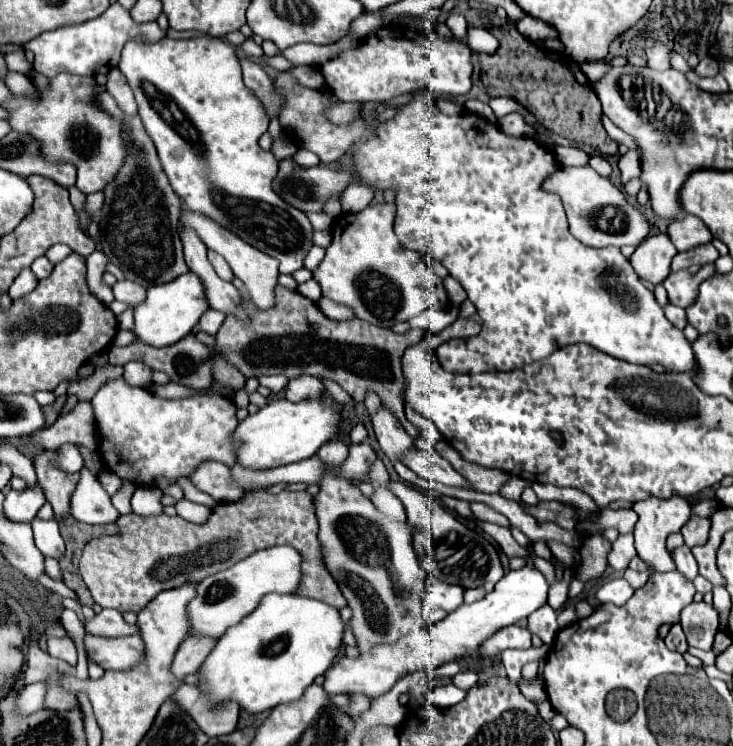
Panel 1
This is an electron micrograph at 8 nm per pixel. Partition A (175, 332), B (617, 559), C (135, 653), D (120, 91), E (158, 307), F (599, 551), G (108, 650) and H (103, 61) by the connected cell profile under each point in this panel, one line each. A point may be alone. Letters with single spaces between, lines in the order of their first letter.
A E
B
C G
D
F
H

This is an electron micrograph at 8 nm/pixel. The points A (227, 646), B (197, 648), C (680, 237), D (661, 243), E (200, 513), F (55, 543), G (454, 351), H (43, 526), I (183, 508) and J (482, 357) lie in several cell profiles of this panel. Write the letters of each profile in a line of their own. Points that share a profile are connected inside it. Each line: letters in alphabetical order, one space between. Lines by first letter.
A
B
C
D
E I
F H
G J

